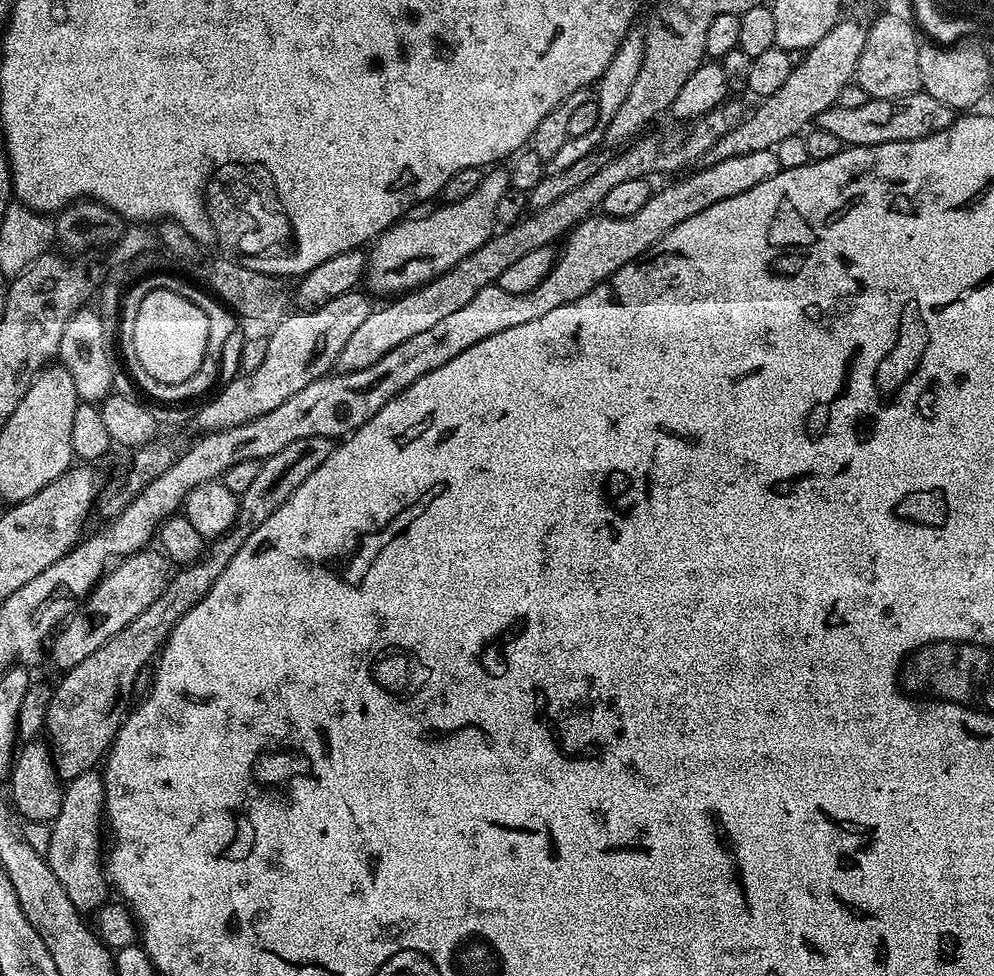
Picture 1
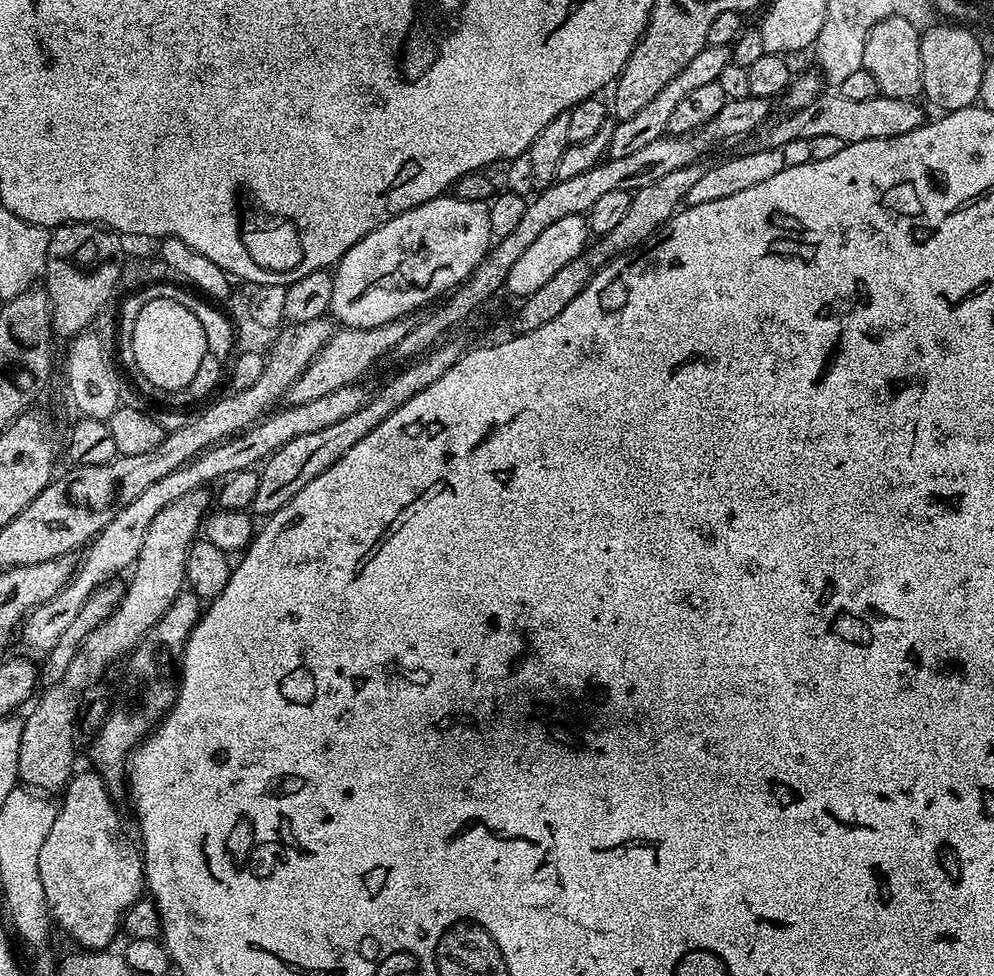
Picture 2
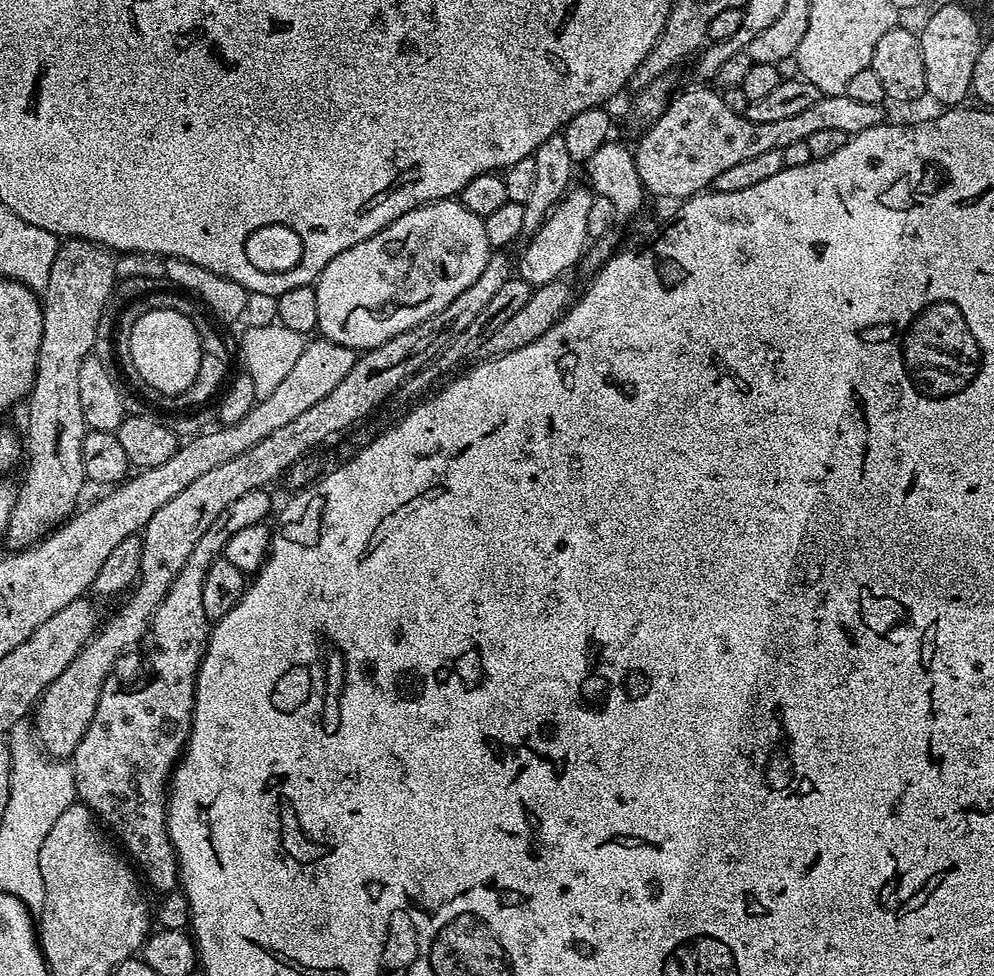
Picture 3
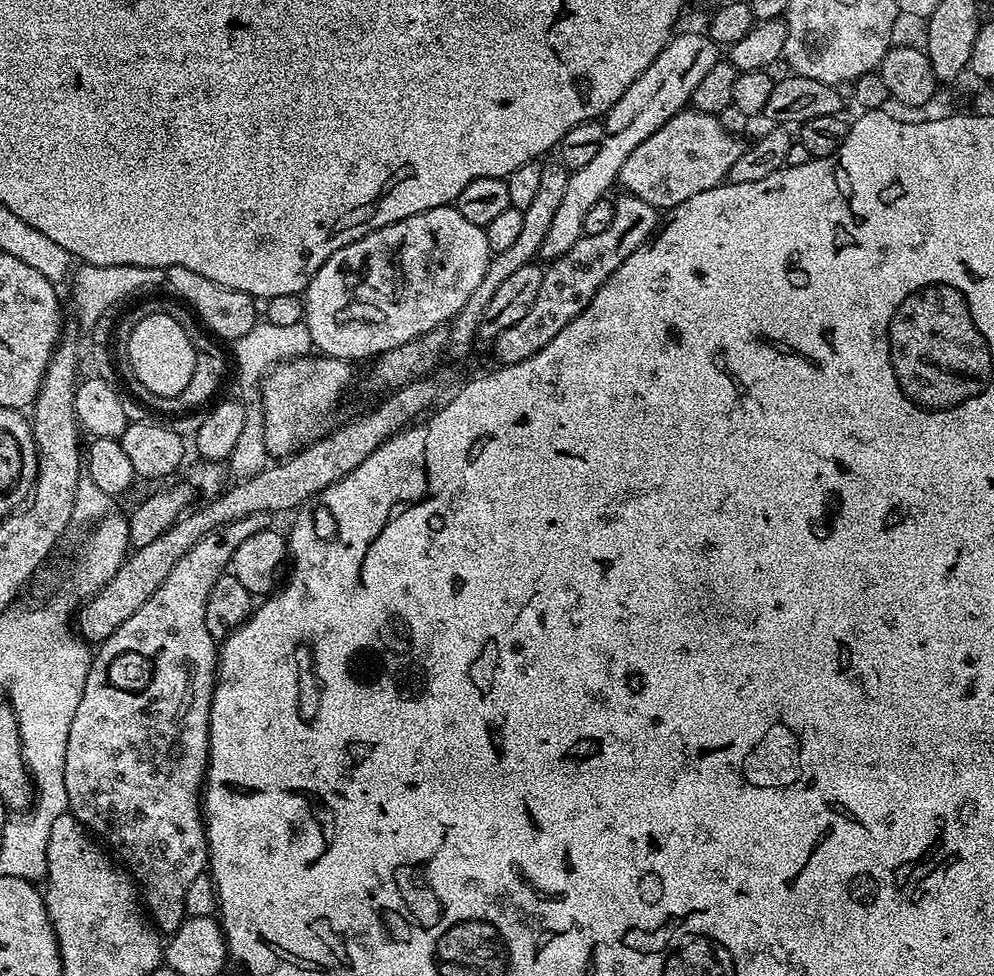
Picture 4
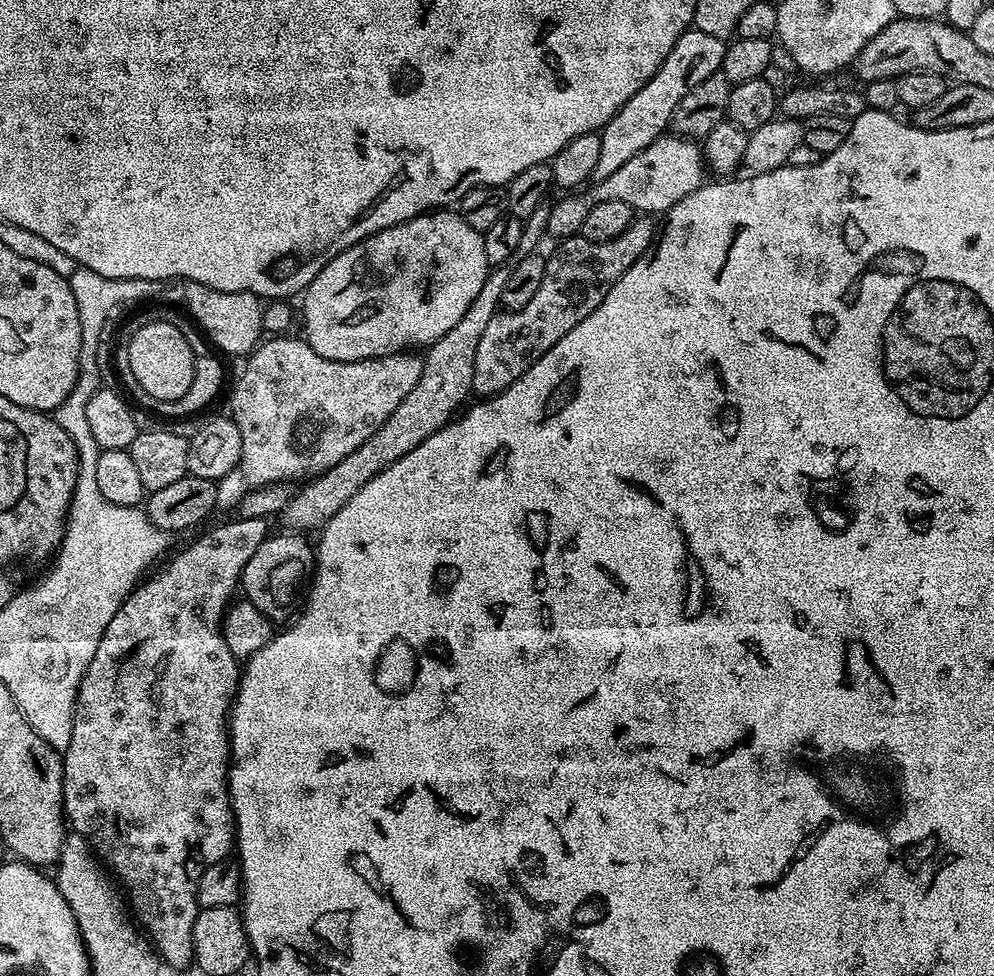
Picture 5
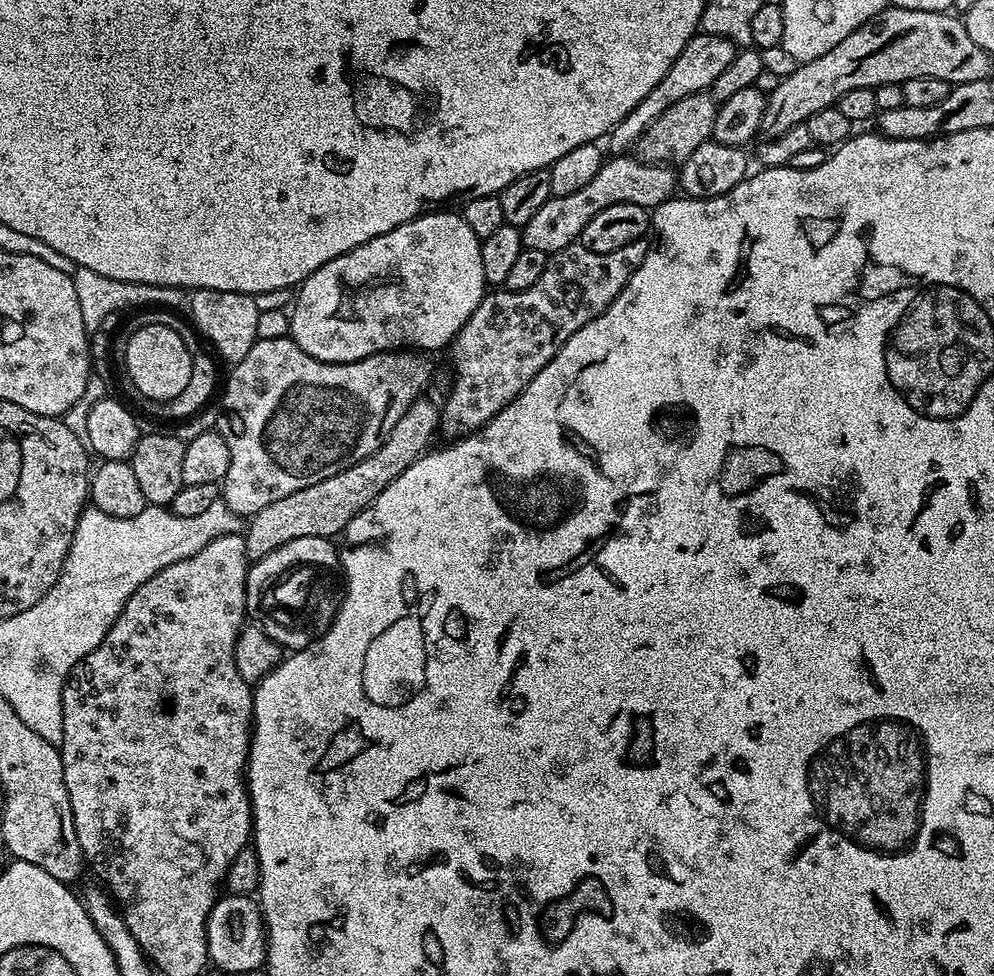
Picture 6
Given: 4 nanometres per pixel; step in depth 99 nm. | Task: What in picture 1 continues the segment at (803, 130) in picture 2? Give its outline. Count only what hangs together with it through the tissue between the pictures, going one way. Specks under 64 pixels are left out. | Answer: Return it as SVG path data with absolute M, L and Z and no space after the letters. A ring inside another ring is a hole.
M923 90L914 94L906 94L902 98L868 99L862 106L842 106L822 110L822 114L814 121L815 127L829 131L846 146L874 146L886 142L910 142L918 138L926 138L930 134L938 134L938 130L946 130L954 119L954 109L946 106L946 102L938 102L938 98L930 98Z

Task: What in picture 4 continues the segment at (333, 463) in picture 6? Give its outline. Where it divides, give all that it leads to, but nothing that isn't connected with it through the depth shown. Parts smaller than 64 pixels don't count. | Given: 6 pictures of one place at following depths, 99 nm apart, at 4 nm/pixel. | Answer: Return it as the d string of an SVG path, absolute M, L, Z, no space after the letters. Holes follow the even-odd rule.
M323 354L300 356L297 360L287 360L278 366L269 368L263 384L260 386L260 407L264 409L264 438L269 457L287 458L302 448L308 447L314 440L320 440L333 431L336 420L336 407L344 396L352 376L348 373L349 361L339 360Z

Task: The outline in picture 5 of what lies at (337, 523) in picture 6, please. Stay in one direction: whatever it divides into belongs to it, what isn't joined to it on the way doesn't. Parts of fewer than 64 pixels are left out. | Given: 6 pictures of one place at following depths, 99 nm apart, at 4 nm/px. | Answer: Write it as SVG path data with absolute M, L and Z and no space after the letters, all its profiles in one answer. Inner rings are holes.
M496 266L489 271L486 282L482 282L482 290L478 290L474 302L470 302L470 310L466 310L466 314L458 318L458 323L450 326L450 330L446 330L446 334L442 334L442 338L438 338L427 349L418 386L414 386L414 390L410 390L410 394L402 398L398 410L394 410L394 414L390 414L390 418L386 418L379 430L366 442L362 442L362 446L358 446L354 454L342 458L342 462L305 483L308 485L297 496L295 493L284 507L283 519L288 519L300 528L323 528L324 523L338 514L338 510L342 510L342 506L346 506L346 502L350 502L350 498L354 498L354 494L358 494L358 490L362 490L362 486L366 486L372 476L386 470L386 466L390 466L398 458L410 454L414 446L422 446L422 442L426 442L430 434L437 432L457 415L456 407L472 392L474 354L478 354L478 342L482 339L490 318L501 307L502 290L508 279L508 266Z

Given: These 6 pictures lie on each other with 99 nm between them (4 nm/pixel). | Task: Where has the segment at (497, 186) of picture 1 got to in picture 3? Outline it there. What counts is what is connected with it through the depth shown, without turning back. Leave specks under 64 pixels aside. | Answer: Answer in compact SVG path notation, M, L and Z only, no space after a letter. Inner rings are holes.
M459 199L436 200L433 204L423 204L410 210L378 234L358 242L358 246L342 250L338 258L322 269L320 277L314 282L318 298L316 326L319 335L357 350L382 346L382 342L390 342L394 334L414 330L418 322L426 322L426 318L438 314L438 310L446 310L446 306L450 306L462 290L474 286L493 251L486 242L486 226L482 217L470 214Z

